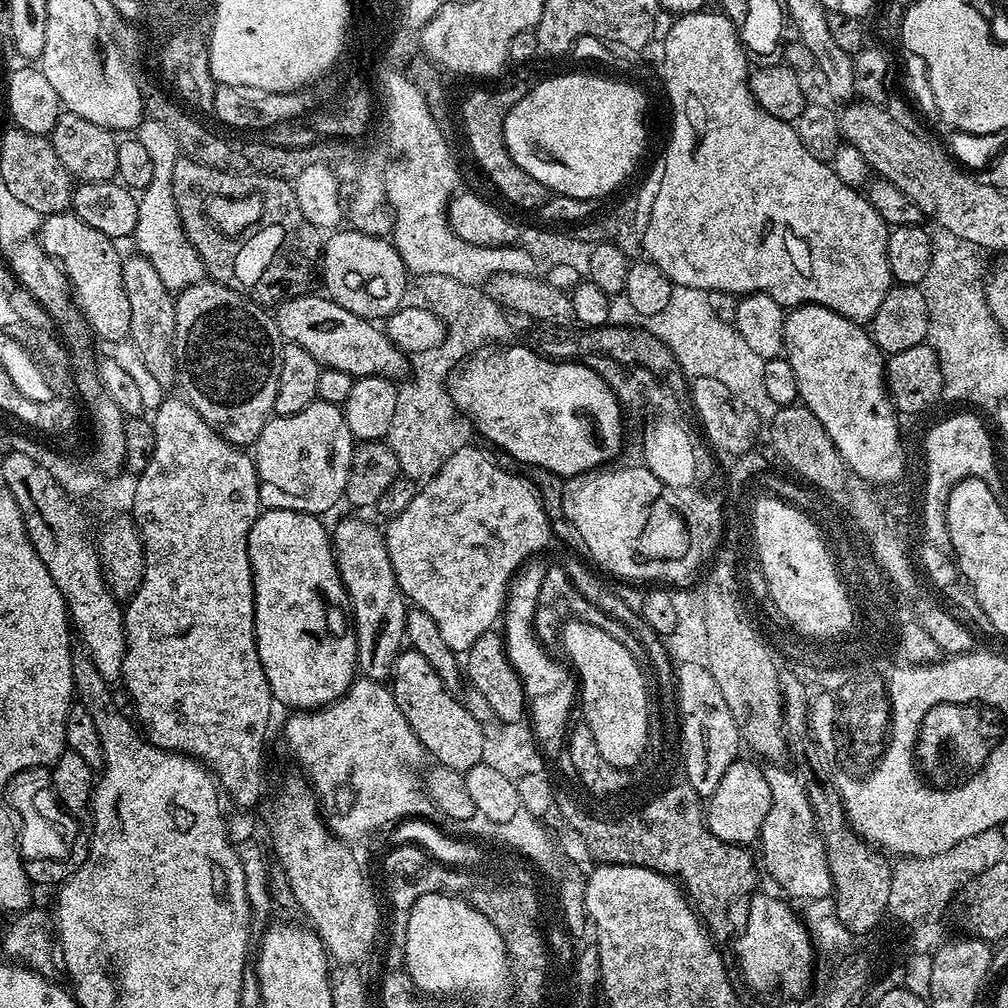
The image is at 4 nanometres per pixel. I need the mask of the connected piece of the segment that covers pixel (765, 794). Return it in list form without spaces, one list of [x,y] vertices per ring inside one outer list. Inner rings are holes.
[[[737,758],[722,774],[722,782],[718,782],[718,790],[707,797],[706,819],[708,829],[722,842],[748,846],[759,841],[762,822],[766,822],[766,814],[770,814],[770,785],[766,783],[764,768],[751,764],[745,758]]]

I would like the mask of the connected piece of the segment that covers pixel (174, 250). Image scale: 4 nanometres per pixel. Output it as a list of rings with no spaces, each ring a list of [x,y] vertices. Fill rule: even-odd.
[[[144,120],[137,125],[136,139],[142,142],[145,151],[149,153],[153,177],[150,178],[149,185],[139,193],[138,223],[132,238],[133,241],[136,240],[137,251],[157,270],[158,278],[162,278],[162,286],[166,286],[173,294],[179,294],[184,288],[200,283],[207,272],[189,233],[186,234],[184,230],[185,221],[178,214],[177,203],[173,198],[174,165],[180,157],[177,140],[153,120]]]

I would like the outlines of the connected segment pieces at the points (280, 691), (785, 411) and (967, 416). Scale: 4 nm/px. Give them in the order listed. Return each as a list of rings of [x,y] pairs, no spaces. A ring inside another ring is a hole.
[[[269,508],[261,511],[260,517],[248,535],[248,557],[252,567],[252,585],[254,586],[254,614],[256,615],[256,649],[258,658],[262,662],[262,670],[268,679],[272,691],[272,699],[277,705],[285,704],[288,710],[311,710],[324,708],[346,694],[346,690],[358,676],[356,663],[356,629],[352,626],[348,591],[344,588],[342,578],[338,574],[336,553],[332,550],[332,538],[329,529],[324,529],[320,516],[311,516],[309,512],[295,512],[294,510],[278,510]]]
[[[797,402],[780,406],[777,413],[771,418],[774,426],[771,440],[771,451],[781,456],[788,463],[792,472],[799,469],[808,476],[808,479],[816,480],[823,490],[839,489],[846,485],[846,465],[844,459],[838,454],[830,434],[818,422],[809,408]]]
[[[960,412],[957,416],[948,416],[938,421],[924,436],[922,484],[930,484],[930,506],[934,508],[940,498],[946,498],[946,492],[950,492],[959,480],[968,476],[986,482],[995,496],[1005,495],[1004,480],[996,469],[996,456],[992,453],[992,440],[983,422],[968,412]]]

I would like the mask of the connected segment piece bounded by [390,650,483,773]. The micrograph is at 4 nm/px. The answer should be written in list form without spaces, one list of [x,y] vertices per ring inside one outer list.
[[[411,650],[401,651],[390,677],[392,697],[396,699],[398,710],[406,718],[410,730],[424,747],[425,753],[432,756],[441,768],[469,772],[481,764],[483,758],[483,726],[477,722],[470,710],[461,704],[453,693],[446,690],[442,678],[430,670],[430,662],[422,654]]]

